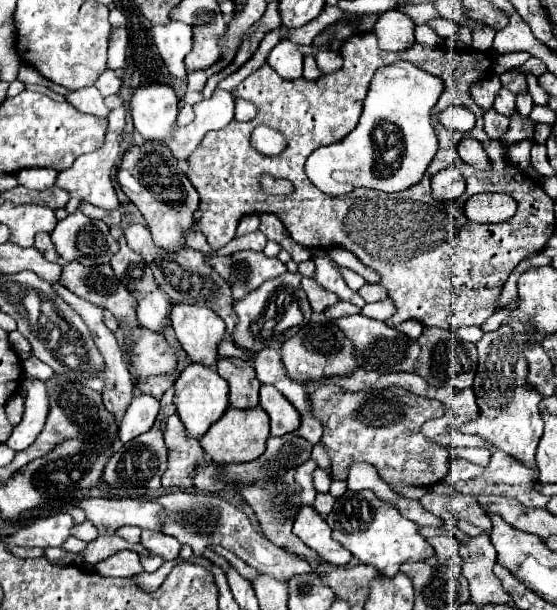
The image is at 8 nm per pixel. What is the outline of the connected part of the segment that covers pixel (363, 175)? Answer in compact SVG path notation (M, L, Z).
M393 62L373 74L359 124L341 140L315 150L307 160L309 180L329 196L341 196L357 186L381 192L401 192L417 184L437 152L431 110L443 92L443 82L413 66Z

